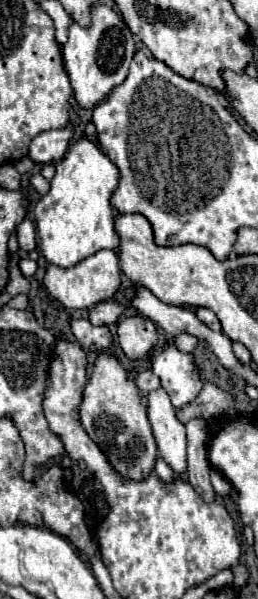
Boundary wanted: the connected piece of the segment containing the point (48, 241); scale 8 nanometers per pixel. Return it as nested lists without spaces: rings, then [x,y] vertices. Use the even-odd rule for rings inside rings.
[[[87,137],[77,139],[65,157],[55,163],[55,177],[51,179],[51,189],[47,195],[41,197],[41,201],[35,205],[35,223],[37,223],[37,233],[39,233],[39,249],[45,255],[45,259],[53,265],[59,267],[71,267],[79,263],[81,259],[101,251],[101,249],[111,249],[119,253],[119,235],[115,231],[115,219],[117,211],[111,205],[111,193],[119,187],[119,167]]]

